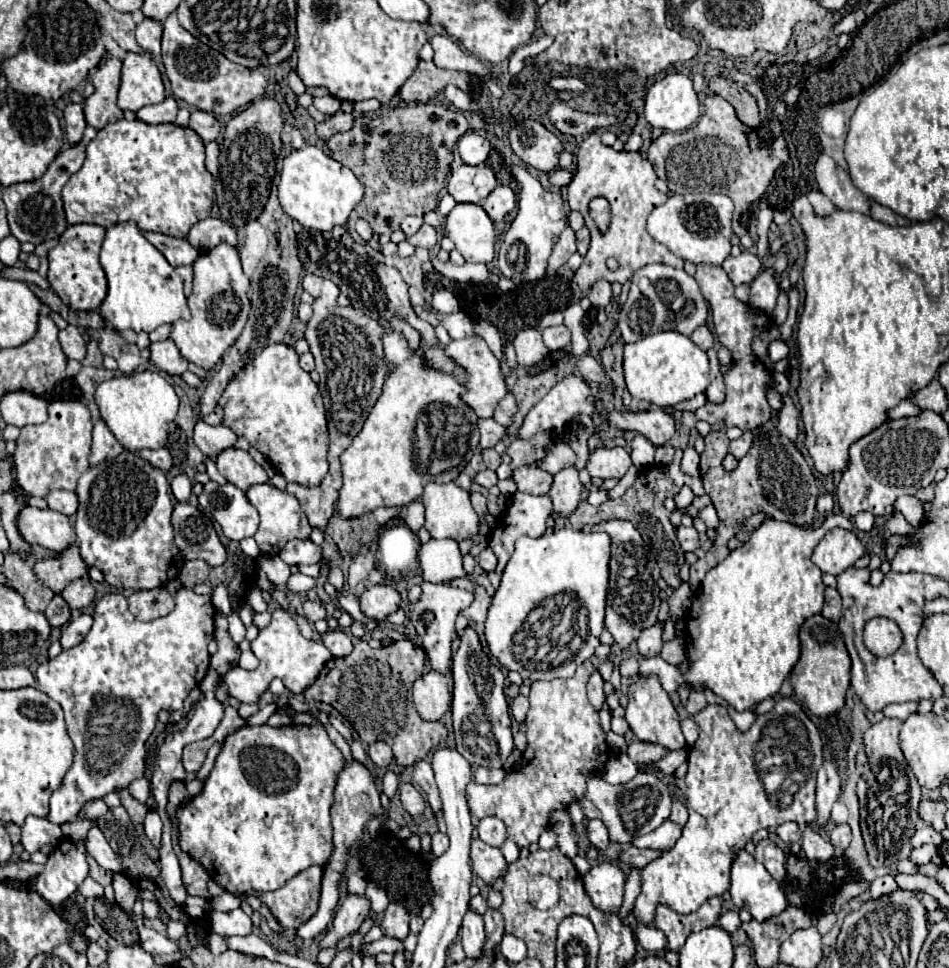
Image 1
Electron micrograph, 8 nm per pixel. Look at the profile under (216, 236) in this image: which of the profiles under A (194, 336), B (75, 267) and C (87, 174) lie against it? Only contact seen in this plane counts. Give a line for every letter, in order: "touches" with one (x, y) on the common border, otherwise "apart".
A: touches (218, 246)
B: apart
C: touches (195, 223)

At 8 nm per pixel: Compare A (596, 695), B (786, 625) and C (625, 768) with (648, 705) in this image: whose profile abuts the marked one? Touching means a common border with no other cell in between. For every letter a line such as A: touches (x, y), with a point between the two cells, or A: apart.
A: apart
B: touches (658, 681)
C: apart

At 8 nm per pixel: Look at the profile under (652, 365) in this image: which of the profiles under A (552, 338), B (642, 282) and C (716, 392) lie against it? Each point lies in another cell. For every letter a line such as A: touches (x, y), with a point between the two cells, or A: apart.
A: apart
B: touches (656, 332)
C: touches (709, 370)

